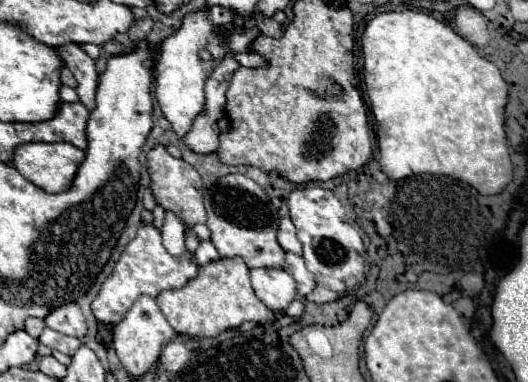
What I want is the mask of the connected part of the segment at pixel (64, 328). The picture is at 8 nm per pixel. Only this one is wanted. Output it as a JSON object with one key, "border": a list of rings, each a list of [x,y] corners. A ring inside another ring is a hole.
{"border":[[[65,303],[65,305],[57,307],[57,309],[53,309],[45,317],[45,325],[59,331],[59,333],[79,337],[79,339],[87,333],[87,325],[85,325],[83,313],[81,313],[77,303]]]}

